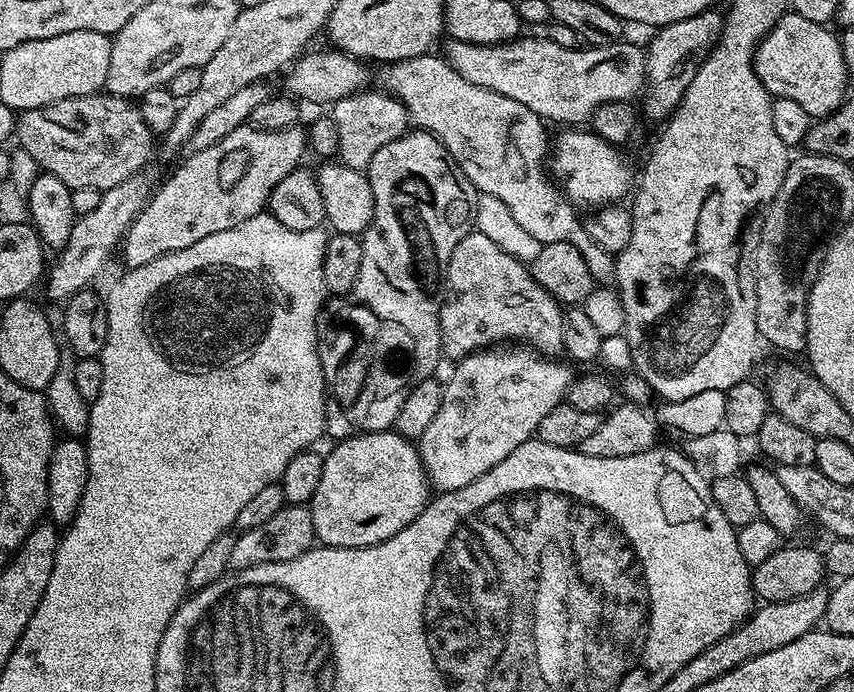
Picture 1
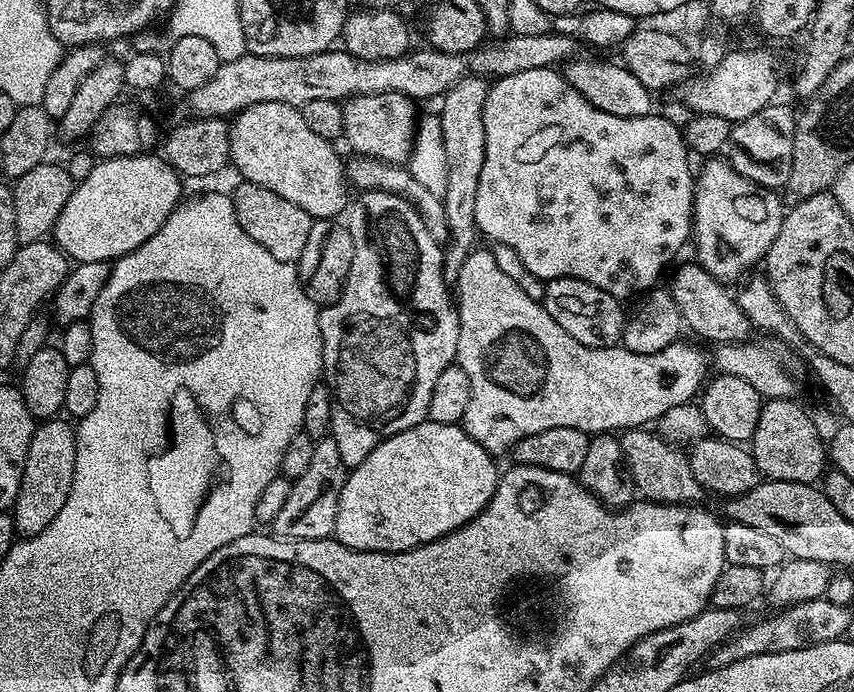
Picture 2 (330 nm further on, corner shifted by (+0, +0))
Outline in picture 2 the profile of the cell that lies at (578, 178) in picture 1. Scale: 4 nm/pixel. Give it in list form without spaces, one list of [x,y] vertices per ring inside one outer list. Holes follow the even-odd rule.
[[[543,68],[542,70],[522,70],[518,74],[510,74],[509,76],[499,77],[489,87],[486,94],[486,106],[484,107],[484,125],[486,126],[486,162],[482,162],[482,178],[478,178],[478,202],[474,202],[474,218],[476,226],[481,237],[489,236],[492,244],[505,244],[510,246],[510,250],[514,250],[514,254],[518,254],[518,258],[522,258],[522,266],[526,266],[526,270],[530,270],[530,274],[534,274],[539,280],[545,282],[549,280],[557,280],[558,278],[566,278],[573,276],[582,282],[590,282],[590,286],[598,286],[598,290],[606,290],[606,294],[617,298],[625,298],[624,296],[632,296],[635,294],[643,294],[653,287],[657,282],[656,279],[664,272],[664,267],[668,263],[671,265],[677,259],[676,255],[680,252],[680,247],[685,243],[689,243],[692,234],[692,189],[694,187],[694,168],[688,165],[690,153],[687,144],[684,143],[684,134],[679,127],[675,128],[670,121],[664,116],[653,114],[651,116],[643,116],[642,118],[618,118],[618,114],[606,114],[606,110],[598,110],[598,106],[590,106],[590,102],[586,102],[586,98],[582,98],[582,94],[578,94],[578,90],[574,90],[568,85],[568,81],[556,68]]]

